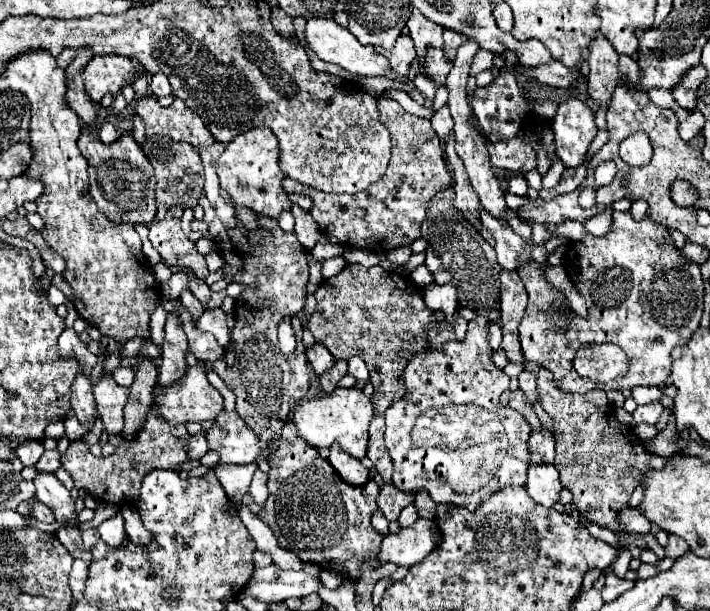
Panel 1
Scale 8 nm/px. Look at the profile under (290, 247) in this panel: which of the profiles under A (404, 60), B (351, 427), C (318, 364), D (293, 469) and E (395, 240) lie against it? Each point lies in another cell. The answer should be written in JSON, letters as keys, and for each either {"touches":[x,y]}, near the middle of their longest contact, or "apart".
{"A":"apart","B":{"touches":[294,408]},"C":{"touches":[307,360]},"D":{"touches":[281,430]},"E":"apart"}

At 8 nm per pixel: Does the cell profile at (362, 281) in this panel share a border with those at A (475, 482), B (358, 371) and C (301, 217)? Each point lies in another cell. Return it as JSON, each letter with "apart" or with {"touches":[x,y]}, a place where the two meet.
{"A":{"touches":[389,406]},"B":{"touches":[363,361]},"C":"apart"}

